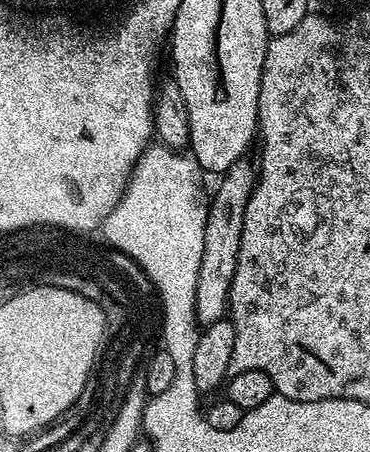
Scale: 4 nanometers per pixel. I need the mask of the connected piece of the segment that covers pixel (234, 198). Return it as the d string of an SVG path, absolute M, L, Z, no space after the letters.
M247 157L239 158L219 179L220 187L216 190L212 202L207 203L207 218L205 220L205 247L202 248L202 262L198 269L196 319L201 327L221 321L229 313L228 297L234 280L234 272L238 264L238 248L242 244L242 224L246 216L246 204L250 200L252 190L256 187L258 170L255 165L248 163Z

